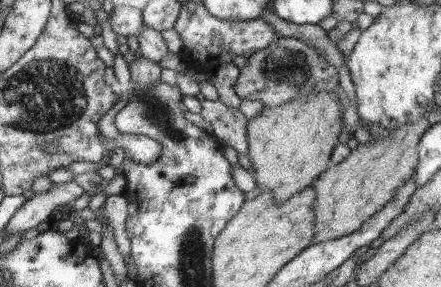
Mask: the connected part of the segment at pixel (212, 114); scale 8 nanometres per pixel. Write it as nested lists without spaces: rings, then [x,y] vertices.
[[[204,98],[200,101],[201,116],[211,123],[217,141],[223,147],[233,147],[239,155],[247,155],[249,151],[247,137],[248,119],[239,108],[227,107],[219,100]]]

